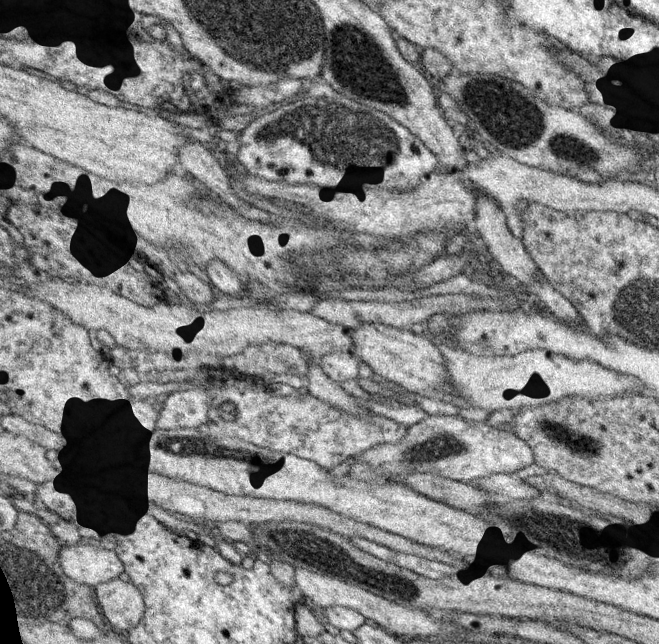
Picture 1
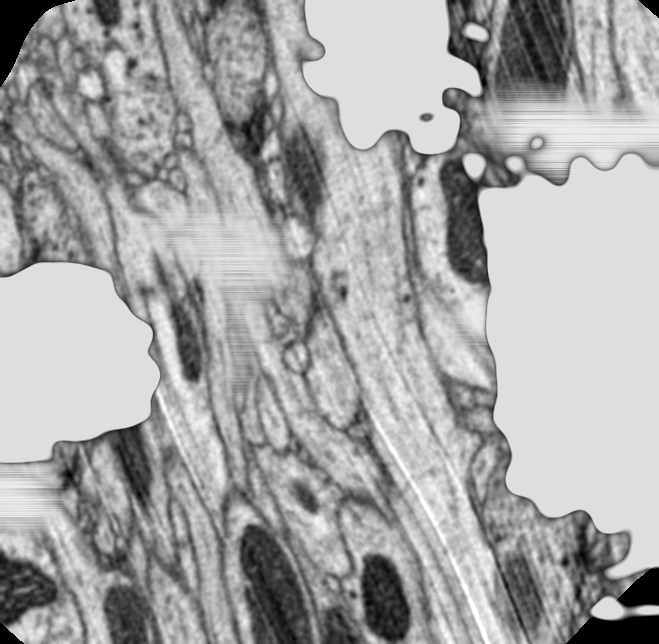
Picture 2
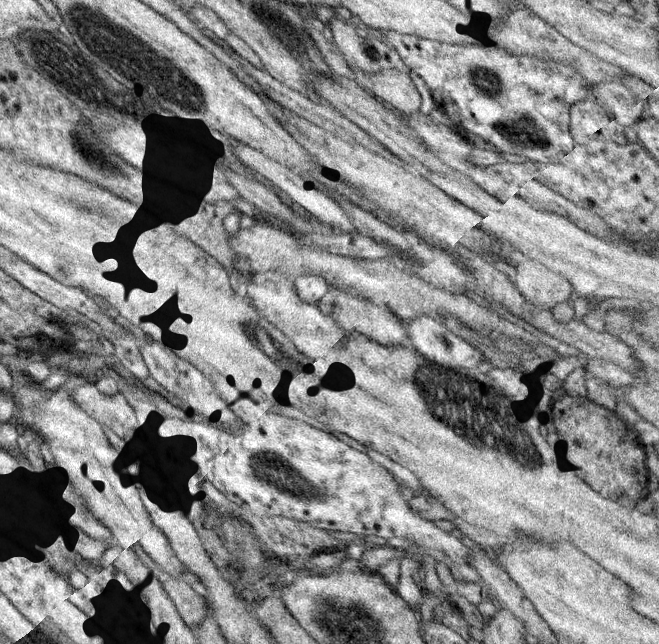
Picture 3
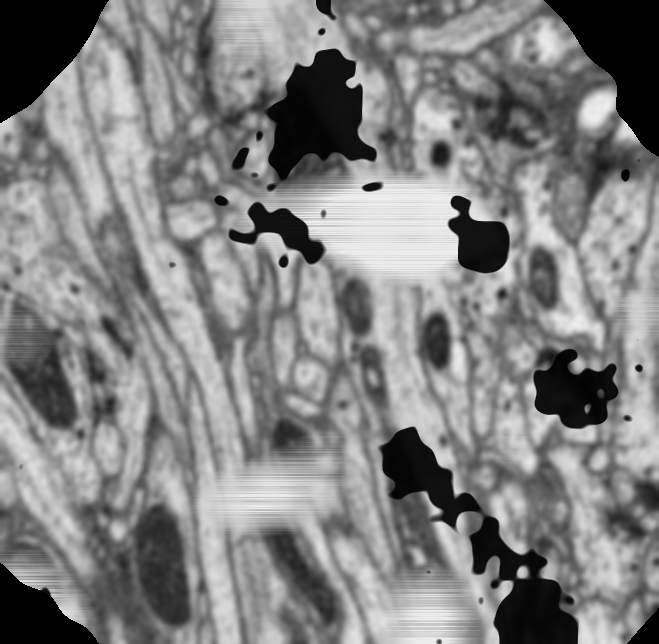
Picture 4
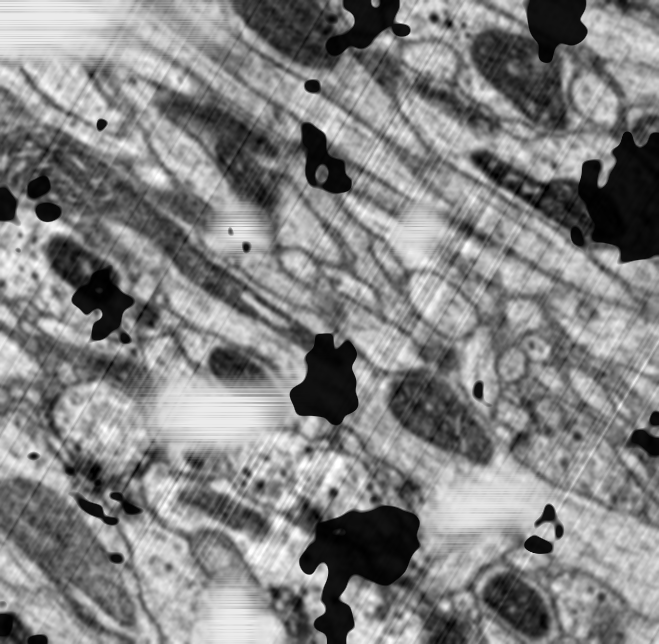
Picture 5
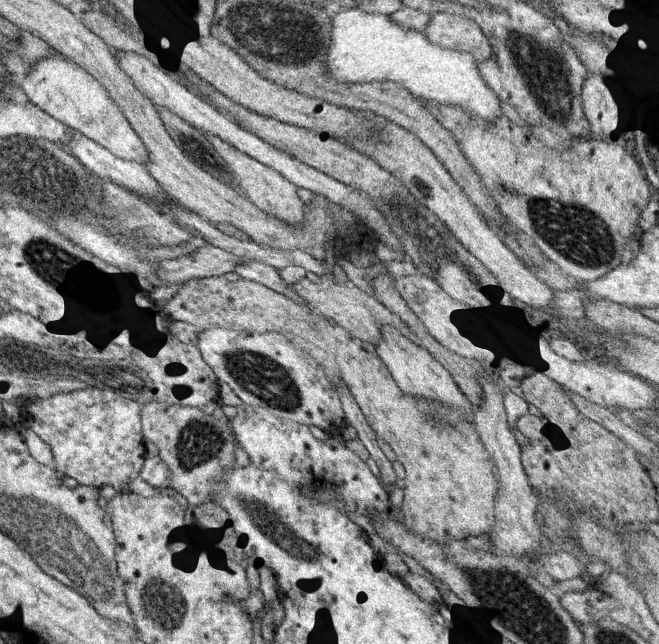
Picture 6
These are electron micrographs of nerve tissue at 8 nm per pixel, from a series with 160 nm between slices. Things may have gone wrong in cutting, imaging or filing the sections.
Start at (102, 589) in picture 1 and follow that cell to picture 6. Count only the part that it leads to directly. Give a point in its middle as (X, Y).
(609, 111)

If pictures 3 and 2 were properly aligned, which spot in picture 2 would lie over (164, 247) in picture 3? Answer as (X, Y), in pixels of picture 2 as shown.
(396, 509)

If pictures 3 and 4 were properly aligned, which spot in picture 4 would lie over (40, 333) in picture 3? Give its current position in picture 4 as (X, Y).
(541, 522)

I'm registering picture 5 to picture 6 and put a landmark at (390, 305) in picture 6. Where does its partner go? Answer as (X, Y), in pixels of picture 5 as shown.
(392, 306)

